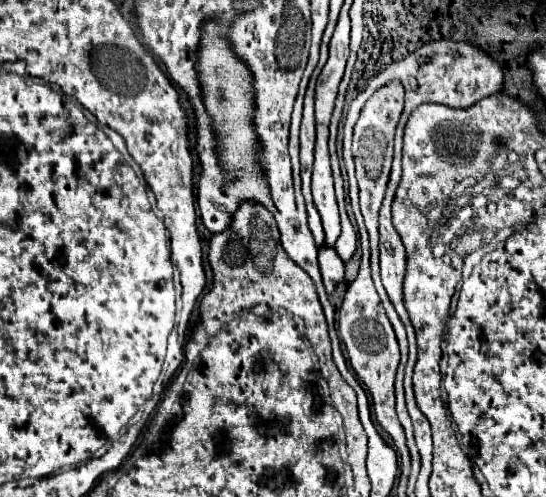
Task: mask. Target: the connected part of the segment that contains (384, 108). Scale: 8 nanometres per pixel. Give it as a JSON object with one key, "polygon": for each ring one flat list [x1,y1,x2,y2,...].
{"polygon":[[390,82,390,86,382,86,382,90,378,90,362,108,362,114,354,126,354,138,352,138,352,152,354,152,354,162,356,162,356,178,358,178,358,188,360,188,360,210,364,216,364,224,368,228,370,234,370,252,372,252,372,278,376,284,376,290,382,298,382,304,386,308,388,320,392,322,392,328,396,332,398,338,398,346,400,346,400,354,402,360,400,364,406,366,406,358,408,358,408,342,406,342,406,332,404,326,392,306,392,302,388,300,388,294,380,282,380,274,378,274,378,212,386,194,386,186,388,186,388,176,390,176,390,166,392,166,392,144,394,144,394,130,396,124,400,120,404,108,404,90,402,86,398,86,396,82]]}

